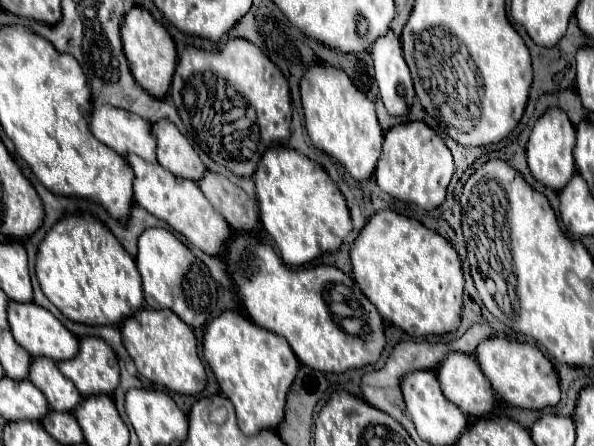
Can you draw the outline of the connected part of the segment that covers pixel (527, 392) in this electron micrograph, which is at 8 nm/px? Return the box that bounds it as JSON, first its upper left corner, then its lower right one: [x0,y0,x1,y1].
[475,338,561,410]

